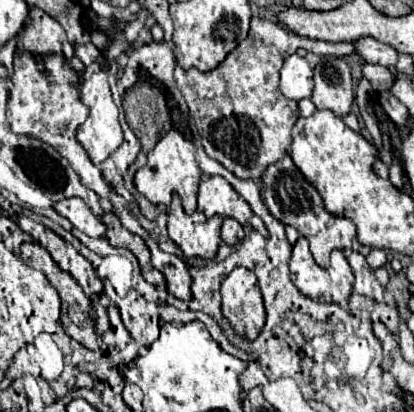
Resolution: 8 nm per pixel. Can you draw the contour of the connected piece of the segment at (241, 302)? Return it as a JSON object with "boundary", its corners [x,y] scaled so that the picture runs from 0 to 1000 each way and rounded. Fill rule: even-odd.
{"boundary":[[[570,648],[531,692],[536,765],[551,774],[570,813],[614,828],[638,784],[643,750],[618,667],[594,648]]]}

